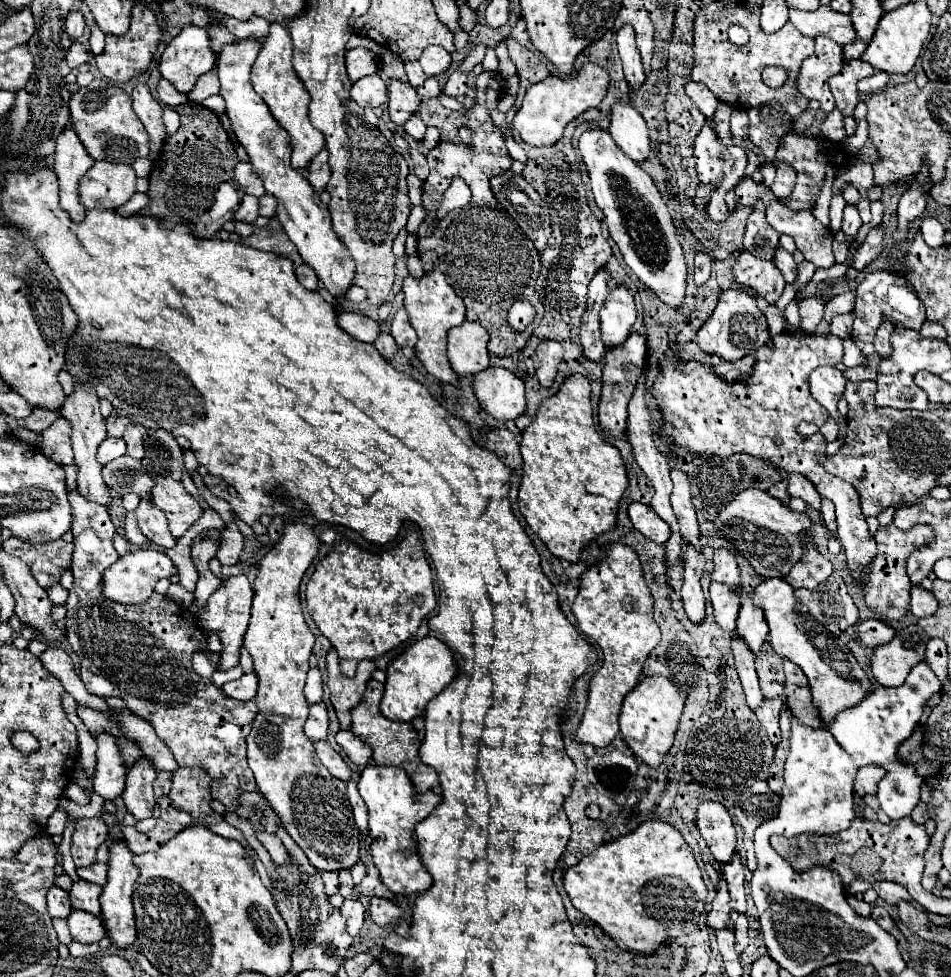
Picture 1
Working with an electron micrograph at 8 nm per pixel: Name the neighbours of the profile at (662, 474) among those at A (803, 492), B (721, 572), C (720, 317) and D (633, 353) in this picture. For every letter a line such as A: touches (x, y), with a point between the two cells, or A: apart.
A: apart
B: apart
C: apart
D: touches (627, 406)

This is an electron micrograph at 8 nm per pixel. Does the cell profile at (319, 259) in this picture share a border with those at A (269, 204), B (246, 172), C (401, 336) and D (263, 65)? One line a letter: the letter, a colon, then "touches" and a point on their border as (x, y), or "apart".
A: touches (274, 198)
B: touches (259, 175)
C: apart
D: touches (272, 115)

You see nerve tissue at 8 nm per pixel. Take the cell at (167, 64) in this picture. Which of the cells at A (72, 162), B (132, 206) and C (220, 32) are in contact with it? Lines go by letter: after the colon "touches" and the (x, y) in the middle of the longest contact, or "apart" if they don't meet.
A: apart
B: apart
C: touches (209, 43)

